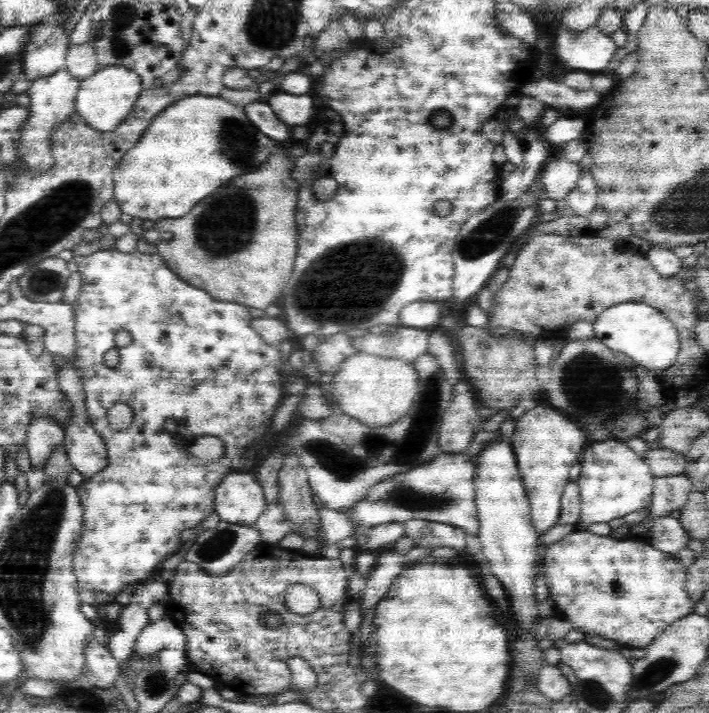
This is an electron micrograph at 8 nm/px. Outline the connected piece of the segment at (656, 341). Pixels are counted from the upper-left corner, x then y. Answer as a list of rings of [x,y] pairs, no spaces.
[[[626,301],[605,308],[595,318],[593,330],[608,348],[630,356],[650,372],[656,372],[654,378],[660,378],[661,372],[676,362],[679,353],[679,332],[675,324],[662,311],[644,302]]]

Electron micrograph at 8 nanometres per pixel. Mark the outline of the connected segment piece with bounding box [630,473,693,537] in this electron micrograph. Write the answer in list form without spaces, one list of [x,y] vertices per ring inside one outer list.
[[[684,473],[656,477],[653,481],[650,513],[639,525],[630,528],[631,535],[641,537],[646,535],[654,518],[668,516],[674,510],[682,509],[692,492],[692,482]]]

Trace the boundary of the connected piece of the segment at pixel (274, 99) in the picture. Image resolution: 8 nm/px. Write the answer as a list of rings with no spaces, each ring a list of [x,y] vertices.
[[[280,92],[273,94],[268,105],[273,113],[286,126],[308,124],[314,110],[312,110],[312,98],[308,94],[288,94]]]

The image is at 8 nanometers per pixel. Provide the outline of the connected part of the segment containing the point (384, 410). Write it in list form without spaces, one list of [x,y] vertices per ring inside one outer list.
[[[360,351],[344,359],[329,384],[329,396],[341,410],[369,427],[388,426],[406,414],[416,398],[418,371],[413,362]]]

